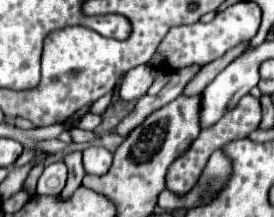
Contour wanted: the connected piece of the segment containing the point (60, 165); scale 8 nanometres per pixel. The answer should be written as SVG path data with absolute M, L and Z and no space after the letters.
M56 161L44 167L44 173L38 179L36 193L40 195L58 195L66 185L66 165L64 161Z

